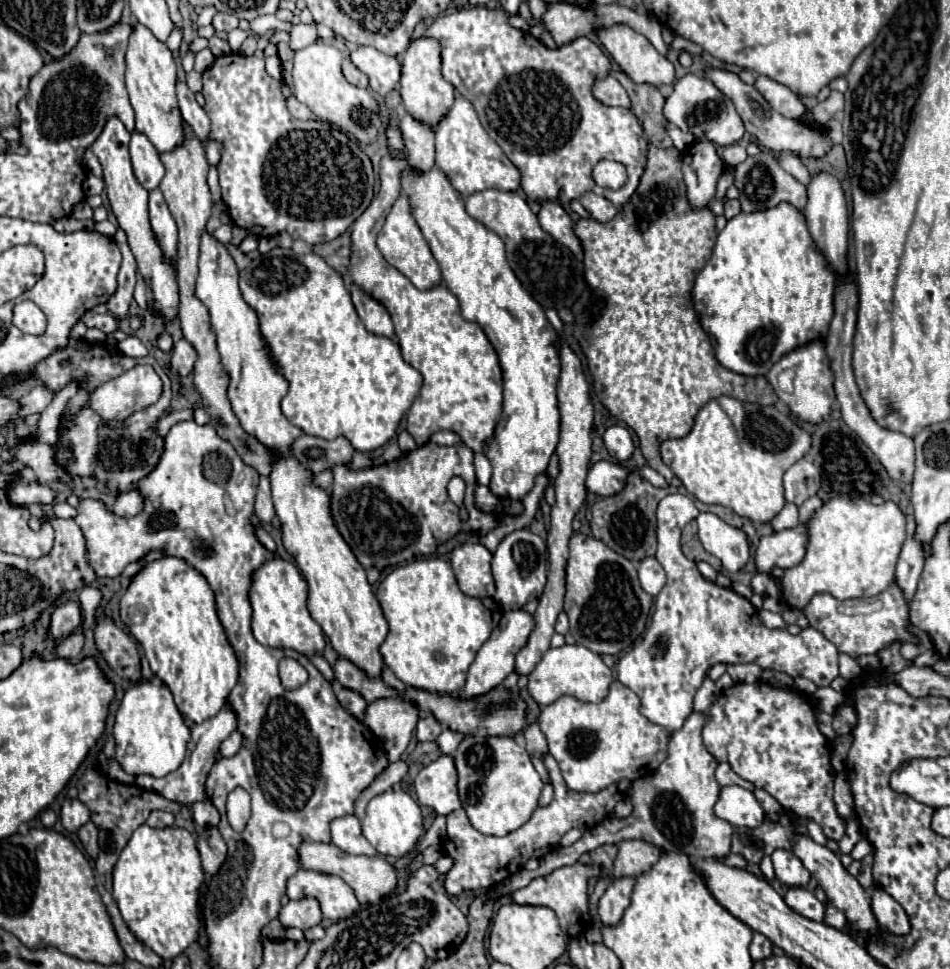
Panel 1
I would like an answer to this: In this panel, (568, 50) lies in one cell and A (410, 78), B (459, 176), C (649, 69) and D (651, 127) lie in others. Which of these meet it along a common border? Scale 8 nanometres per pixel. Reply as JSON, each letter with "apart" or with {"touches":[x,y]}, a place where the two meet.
{"A":{"touches":[440,60]},"B":{"touches":[492,137]},"C":{"touches":[600,44]},"D":{"touches":[640,124]}}

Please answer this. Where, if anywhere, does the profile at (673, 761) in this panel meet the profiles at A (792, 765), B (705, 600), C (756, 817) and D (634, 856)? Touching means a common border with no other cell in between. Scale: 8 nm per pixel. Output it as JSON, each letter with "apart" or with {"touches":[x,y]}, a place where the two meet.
{"A":{"touches":[703,740]},"B":{"touches":[682,723]},"C":{"touches":[719,816]},"D":{"touches":[642,840]}}

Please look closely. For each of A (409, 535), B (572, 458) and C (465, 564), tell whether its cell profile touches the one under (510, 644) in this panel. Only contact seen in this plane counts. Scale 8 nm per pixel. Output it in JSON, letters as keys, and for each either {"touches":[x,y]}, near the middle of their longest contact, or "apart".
{"A":"apart","B":{"touches":[526,641]},"C":"apart"}

